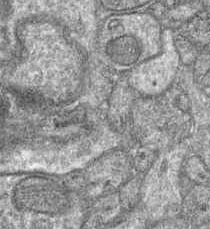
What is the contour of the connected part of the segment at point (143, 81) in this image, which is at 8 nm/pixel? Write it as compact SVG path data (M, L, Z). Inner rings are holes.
M162 28L160 53L127 73L128 84L138 96L163 95L177 81L182 64L174 44L174 35L173 29Z

